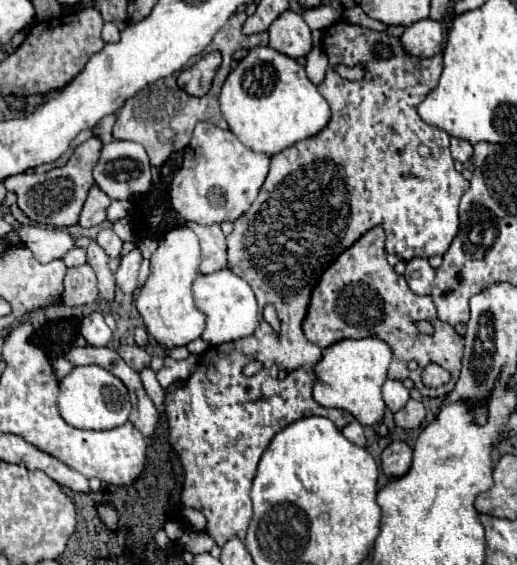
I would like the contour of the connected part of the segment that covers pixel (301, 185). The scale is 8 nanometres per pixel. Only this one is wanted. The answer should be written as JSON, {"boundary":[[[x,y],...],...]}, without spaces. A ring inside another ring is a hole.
{"boundary":[[[339,19],[337,23],[333,23],[331,27],[327,27],[323,31],[323,49],[329,57],[329,71],[327,71],[327,77],[325,81],[317,87],[319,93],[325,97],[325,101],[329,103],[331,107],[331,119],[327,123],[325,129],[321,129],[317,135],[309,137],[309,139],[303,139],[287,149],[283,149],[281,153],[273,155],[271,157],[271,171],[259,191],[259,197],[255,199],[255,203],[247,209],[247,213],[243,213],[233,225],[233,233],[227,235],[227,249],[229,249],[229,269],[237,275],[241,275],[255,291],[255,297],[257,297],[257,303],[259,303],[259,327],[253,331],[253,335],[249,337],[243,337],[243,339],[237,339],[237,341],[231,341],[231,343],[223,343],[223,345],[217,345],[217,347],[209,347],[201,361],[197,363],[197,369],[193,371],[193,375],[185,381],[185,387],[177,387],[173,393],[167,393],[167,417],[169,417],[169,443],[171,447],[175,449],[175,453],[179,455],[179,461],[185,469],[185,483],[183,483],[183,493],[181,493],[181,501],[185,507],[193,507],[197,511],[201,511],[205,517],[207,517],[207,533],[215,539],[215,543],[219,547],[223,547],[231,537],[239,537],[239,539],[245,539],[247,535],[247,527],[249,527],[249,521],[251,521],[251,515],[253,515],[253,509],[251,509],[251,483],[253,483],[253,477],[255,477],[255,471],[257,471],[257,465],[259,465],[259,459],[263,455],[263,451],[267,449],[267,445],[271,443],[271,439],[281,431],[285,429],[287,425],[291,425],[293,421],[299,421],[301,417],[309,417],[309,415],[321,415],[321,417],[327,417],[331,419],[337,429],[343,429],[351,419],[353,415],[343,411],[343,409],[329,409],[329,407],[321,407],[319,403],[313,401],[311,397],[311,385],[315,381],[315,373],[313,373],[313,365],[321,359],[321,347],[313,345],[305,335],[303,335],[303,329],[301,329],[301,323],[305,319],[305,311],[307,311],[307,303],[309,303],[309,297],[311,297],[311,289],[315,287],[315,283],[319,281],[323,269],[329,267],[329,263],[335,261],[335,257],[345,251],[347,247],[351,247],[365,231],[369,231],[373,225],[383,225],[385,233],[387,233],[387,241],[385,241],[385,251],[387,253],[393,253],[397,255],[399,259],[403,261],[409,261],[413,257],[433,257],[433,255],[445,255],[445,251],[449,249],[453,237],[457,235],[457,227],[459,227],[459,217],[457,217],[457,209],[459,209],[459,201],[463,197],[463,193],[469,189],[469,181],[459,173],[455,171],[453,167],[453,157],[449,153],[449,135],[439,129],[439,127],[433,127],[429,123],[425,123],[419,115],[417,115],[417,107],[419,103],[429,95],[429,91],[433,91],[433,87],[437,87],[437,81],[439,81],[439,75],[441,75],[441,69],[443,69],[443,57],[441,55],[435,55],[431,59],[419,59],[419,57],[413,57],[409,55],[403,45],[401,45],[401,39],[399,37],[391,37],[389,33],[377,33],[377,31],[371,31],[371,29],[365,29],[361,25],[351,25],[343,19]],[[375,43],[389,43],[391,49],[393,49],[393,57],[391,59],[375,59],[373,57],[373,45]],[[359,63],[363,63],[367,67],[367,73],[361,81],[347,81],[343,77],[339,77],[335,73],[335,65],[347,65],[347,67],[355,67]],[[419,145],[427,145],[431,149],[431,155],[429,157],[421,157],[417,153]],[[267,303],[273,303],[275,309],[277,309],[277,315],[279,315],[279,321],[281,321],[281,331],[275,333],[271,329],[271,325],[263,319],[263,307]],[[249,361],[259,361],[263,367],[257,375],[253,377],[245,377],[241,373],[243,365],[249,363]]]}

